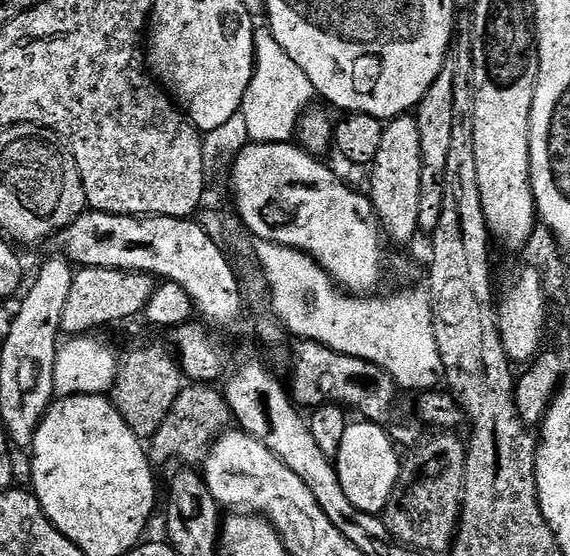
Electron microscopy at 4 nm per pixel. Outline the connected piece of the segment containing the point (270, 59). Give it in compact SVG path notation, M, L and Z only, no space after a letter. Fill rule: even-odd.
M261 29L253 36L255 53L253 54L253 76L251 85L243 97L240 113L247 119L247 130L254 143L287 143L298 134L302 116L310 110L309 102L315 99L311 81L291 61L286 51L273 40L268 29Z

